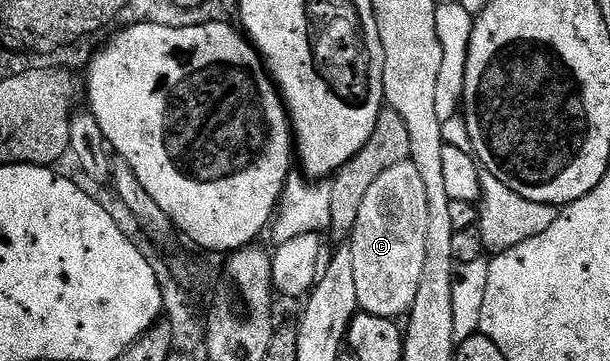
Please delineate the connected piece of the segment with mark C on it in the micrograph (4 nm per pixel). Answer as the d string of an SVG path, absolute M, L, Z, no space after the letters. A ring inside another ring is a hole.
M409 160L388 168L364 196L348 244L354 257L354 284L363 313L394 320L411 310L426 262L429 230L429 200L417 166Z

